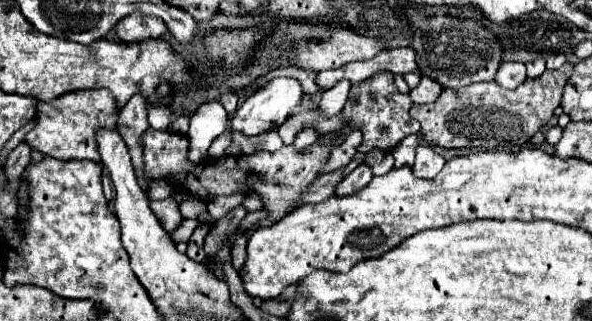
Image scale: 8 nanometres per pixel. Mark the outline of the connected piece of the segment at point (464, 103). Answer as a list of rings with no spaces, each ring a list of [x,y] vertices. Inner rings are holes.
[[[565,63],[561,69],[545,71],[541,77],[525,79],[523,85],[509,91],[495,81],[471,83],[457,91],[443,87],[439,99],[431,105],[413,105],[411,115],[421,123],[423,139],[439,147],[481,147],[493,151],[517,151],[521,149],[543,125],[555,117],[555,109],[561,103],[563,87],[571,77],[573,63]]]

